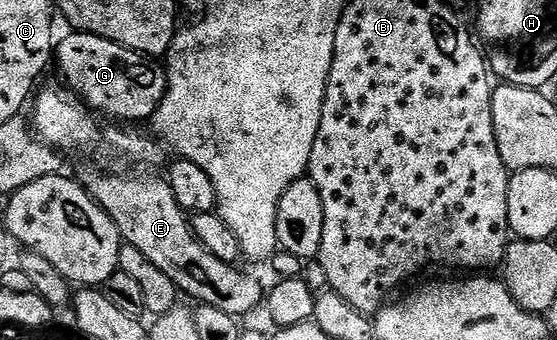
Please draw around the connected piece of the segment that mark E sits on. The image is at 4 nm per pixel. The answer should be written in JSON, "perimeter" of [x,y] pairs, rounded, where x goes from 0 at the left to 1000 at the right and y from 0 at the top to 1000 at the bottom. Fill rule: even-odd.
{"perimeter":[[[160,497],[149,518],[153,565],[174,594],[181,618],[208,656],[217,685],[219,712],[235,726],[250,726],[307,832],[332,871],[348,874],[348,888],[379,903],[393,903],[393,915],[408,915],[408,926],[433,938],[438,921],[452,915],[460,897],[467,900],[472,885],[472,850],[469,838],[447,803],[438,803],[425,779],[400,774],[386,750],[379,750],[357,715],[357,703],[346,688],[346,665],[332,618],[314,597],[314,571],[309,568],[302,529],[289,521],[215,521],[210,509],[180,509],[174,497]]]}

